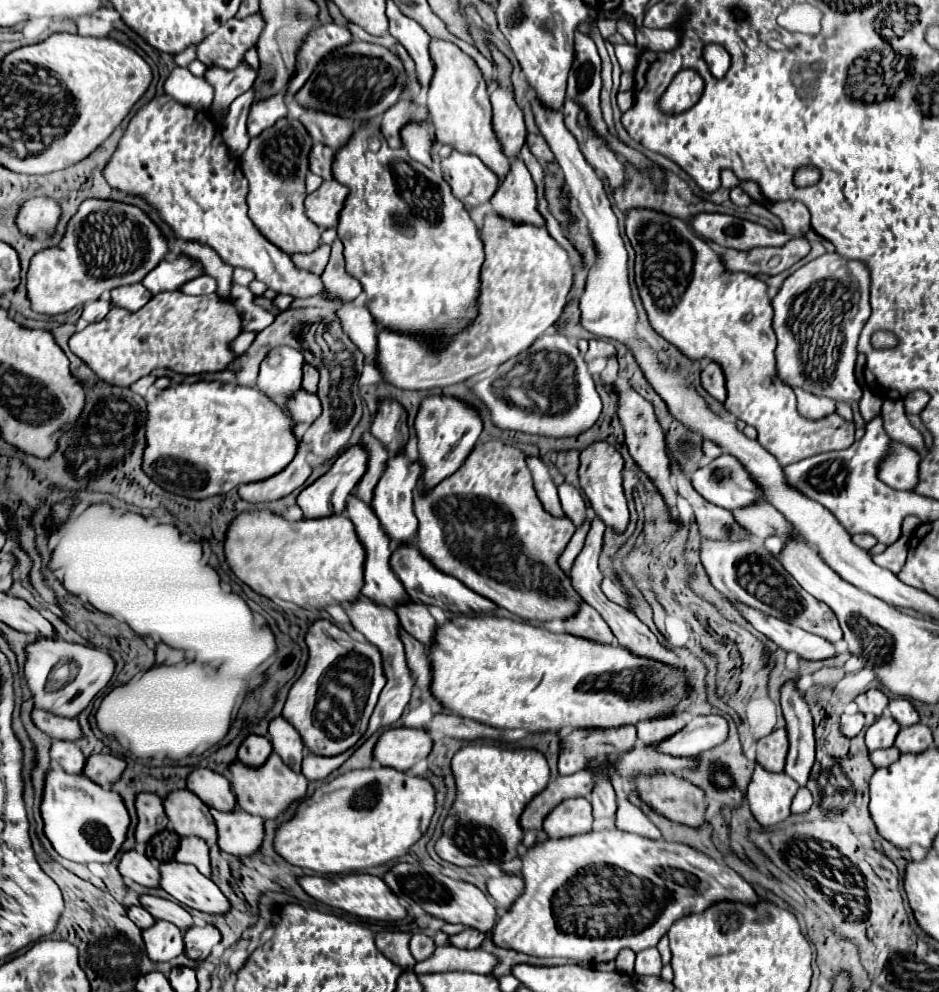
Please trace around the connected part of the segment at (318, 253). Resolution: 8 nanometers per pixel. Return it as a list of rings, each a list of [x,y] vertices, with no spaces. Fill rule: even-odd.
[[[320,245],[320,249],[316,249],[310,255],[294,255],[292,261],[294,261],[294,265],[298,265],[298,269],[306,269],[316,275],[322,275],[322,271],[328,263],[328,257],[330,257],[330,245]]]

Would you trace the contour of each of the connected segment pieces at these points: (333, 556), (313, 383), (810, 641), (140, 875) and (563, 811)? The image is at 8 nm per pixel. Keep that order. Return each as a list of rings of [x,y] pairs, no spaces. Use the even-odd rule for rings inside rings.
[[[270,509],[242,511],[228,525],[224,555],[234,575],[254,593],[266,599],[292,601],[300,607],[346,605],[360,595],[364,585],[364,549],[352,521],[344,515],[288,521]]]
[[[304,365],[304,369],[306,369],[306,373],[304,373],[304,383],[302,383],[302,387],[304,387],[308,393],[316,393],[316,391],[318,391],[318,379],[320,379],[320,375],[318,375],[318,371],[316,371],[314,367],[310,367],[310,365]]]
[[[728,599],[736,611],[756,629],[760,631],[762,635],[766,635],[768,639],[772,639],[780,649],[784,651],[794,651],[798,653],[802,659],[810,659],[810,661],[816,661],[816,659],[828,659],[828,657],[834,657],[836,655],[836,649],[830,641],[818,637],[818,635],[812,635],[812,633],[806,633],[804,629],[798,629],[782,619],[776,619],[776,617],[770,617],[770,615],[764,615],[760,613],[758,609],[754,607],[748,607],[748,605],[742,605],[734,599]]]
[[[136,849],[122,853],[120,863],[118,863],[118,871],[122,873],[124,879],[132,879],[140,885],[146,885],[146,887],[158,887],[160,885],[158,867],[154,867],[154,863],[146,855],[138,853]]]
[[[584,797],[566,799],[556,805],[554,813],[546,815],[544,831],[550,839],[572,837],[578,833],[588,833],[592,823],[592,805]]]

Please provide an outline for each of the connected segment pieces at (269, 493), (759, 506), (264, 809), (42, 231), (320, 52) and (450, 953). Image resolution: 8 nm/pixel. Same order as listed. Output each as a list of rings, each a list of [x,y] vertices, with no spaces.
[[[298,441],[296,455],[288,463],[286,469],[282,469],[280,473],[276,473],[274,477],[264,479],[264,481],[240,485],[240,489],[238,489],[240,497],[246,499],[246,501],[252,501],[252,503],[262,503],[262,501],[276,501],[280,497],[290,495],[294,489],[304,485],[304,481],[312,473],[312,467],[308,465],[306,455],[308,455],[306,443]]]
[[[756,501],[754,505],[734,509],[732,515],[742,529],[746,529],[752,537],[758,539],[766,539],[770,535],[786,537],[786,533],[794,533],[792,525],[784,521],[782,513],[778,513],[778,509],[774,509],[766,501]]]
[[[272,753],[268,761],[260,767],[248,767],[236,761],[228,765],[228,771],[230,771],[230,785],[234,789],[238,807],[248,811],[250,815],[260,815],[262,819],[278,817],[284,809],[288,809],[292,801],[302,799],[306,795],[306,787],[308,787],[306,777],[302,773],[294,773],[286,763],[282,763],[282,759],[276,753]]]
[[[34,197],[18,207],[14,223],[28,239],[46,239],[56,231],[62,217],[60,205],[50,197]]]
[[[336,23],[314,29],[314,33],[306,37],[302,49],[298,51],[298,69],[294,73],[294,81],[290,81],[288,93],[296,93],[308,81],[308,77],[322,61],[322,57],[326,57],[330,51],[338,47],[344,47],[350,41],[352,41],[352,33],[346,27],[340,27]]]
[[[452,945],[436,947],[430,959],[417,962],[413,971],[417,974],[444,973],[448,971],[470,971],[477,974],[491,974],[498,963],[498,957],[484,949],[464,951],[454,949]]]

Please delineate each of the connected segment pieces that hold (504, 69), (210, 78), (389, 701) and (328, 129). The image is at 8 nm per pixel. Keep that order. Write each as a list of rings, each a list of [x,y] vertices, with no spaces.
[[[494,47],[492,57],[496,61],[496,77],[500,81],[500,87],[492,91],[490,103],[494,109],[494,129],[498,129],[498,137],[502,137],[502,147],[506,149],[508,157],[514,157],[520,153],[524,139],[526,139],[526,127],[520,107],[514,101],[514,89],[510,83],[510,61]]]
[[[246,63],[240,65],[234,71],[222,71],[222,69],[206,69],[202,75],[208,85],[214,89],[214,101],[210,105],[210,111],[216,115],[226,117],[230,103],[250,89],[250,81],[254,81],[254,69],[250,69]]]
[[[358,597],[354,603],[346,605],[346,615],[350,617],[350,623],[354,625],[354,629],[358,629],[368,643],[376,645],[382,653],[382,663],[384,663],[384,675],[386,675],[386,687],[382,689],[380,693],[380,699],[378,699],[378,705],[370,717],[370,725],[368,725],[368,731],[366,731],[366,739],[376,733],[378,729],[384,729],[384,727],[390,727],[392,723],[396,723],[406,705],[410,703],[410,691],[414,687],[414,681],[410,677],[410,669],[406,665],[406,655],[404,655],[404,645],[398,637],[398,615],[394,609],[390,607],[382,607],[382,605],[376,605],[374,601],[366,599],[366,597]]]
[[[304,109],[300,123],[306,127],[312,141],[324,143],[334,151],[338,151],[354,131],[354,123],[350,119],[332,113],[322,113],[316,109]]]

